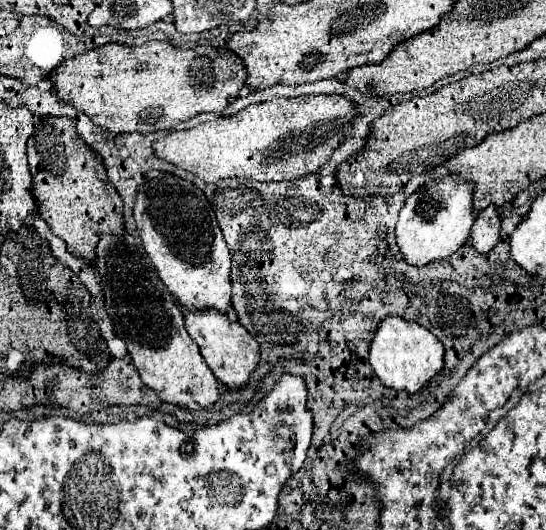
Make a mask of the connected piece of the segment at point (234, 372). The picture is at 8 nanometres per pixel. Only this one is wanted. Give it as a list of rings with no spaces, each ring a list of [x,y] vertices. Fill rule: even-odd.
[[[179,304],[183,316],[185,316],[185,328],[191,336],[191,340],[199,346],[201,356],[213,370],[213,374],[227,386],[227,388],[243,388],[249,380],[249,374],[259,362],[259,344],[255,338],[243,328],[239,320],[231,320],[225,312],[207,308],[207,310],[189,310],[183,304]]]

